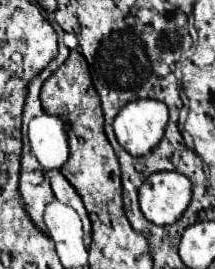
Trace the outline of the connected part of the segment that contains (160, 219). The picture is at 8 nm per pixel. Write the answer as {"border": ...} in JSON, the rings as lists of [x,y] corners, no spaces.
{"border":[[[155,172],[139,188],[143,216],[157,224],[175,224],[191,202],[191,182],[179,172]]]}

